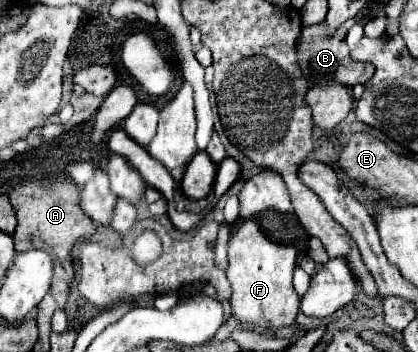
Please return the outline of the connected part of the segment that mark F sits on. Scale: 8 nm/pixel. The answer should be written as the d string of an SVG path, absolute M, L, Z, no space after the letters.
M241 219L235 227L235 233L229 239L227 247L227 279L231 283L233 295L231 295L231 309L233 315L247 327L259 327L259 329L279 329L283 325L295 325L295 317L299 311L299 295L293 289L293 271L298 262L298 252L292 245L283 245L269 241L265 233L259 229L255 219Z

